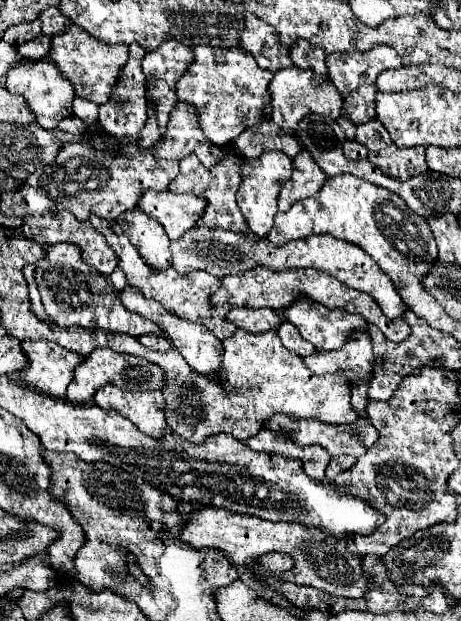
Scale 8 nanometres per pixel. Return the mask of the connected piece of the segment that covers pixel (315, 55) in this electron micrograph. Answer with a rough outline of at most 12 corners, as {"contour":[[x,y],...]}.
{"contour":[[299,41],[291,47],[297,67],[313,69],[317,81],[329,79],[325,51]]}

